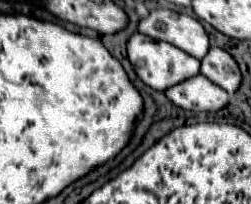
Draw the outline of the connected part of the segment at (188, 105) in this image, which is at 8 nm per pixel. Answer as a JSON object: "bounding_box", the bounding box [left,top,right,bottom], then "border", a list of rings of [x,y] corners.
{"bounding_box":[165,74,229,112],"border":[[[201,74],[191,76],[175,86],[169,86],[165,90],[165,96],[175,106],[193,112],[213,112],[229,102],[229,94]]]}

